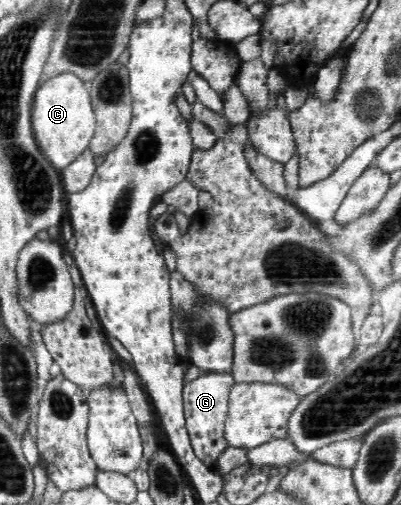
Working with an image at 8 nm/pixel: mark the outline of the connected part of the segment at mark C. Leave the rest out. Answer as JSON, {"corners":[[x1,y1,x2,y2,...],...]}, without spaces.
{"corners":[[70,72,42,81,33,103,33,129,38,148,55,168,68,167,89,149,97,127,97,117,84,80]]}

